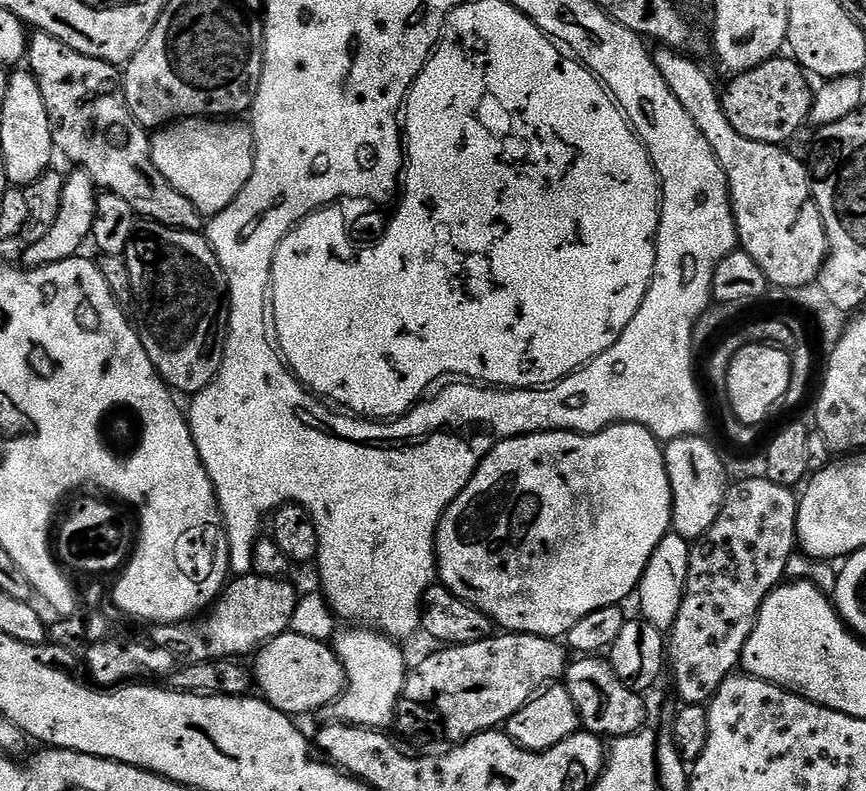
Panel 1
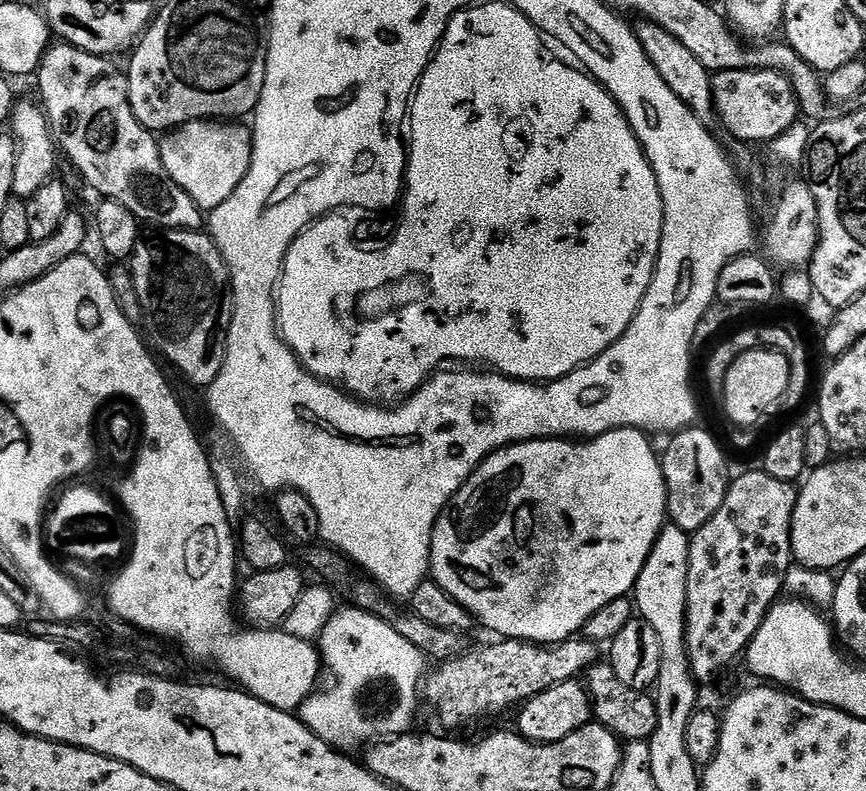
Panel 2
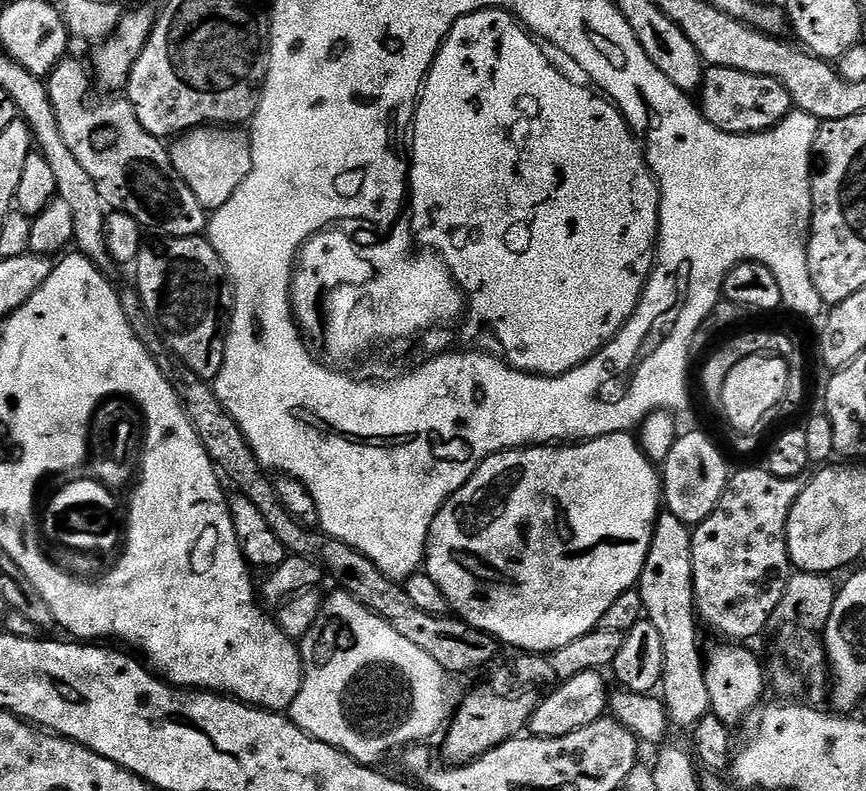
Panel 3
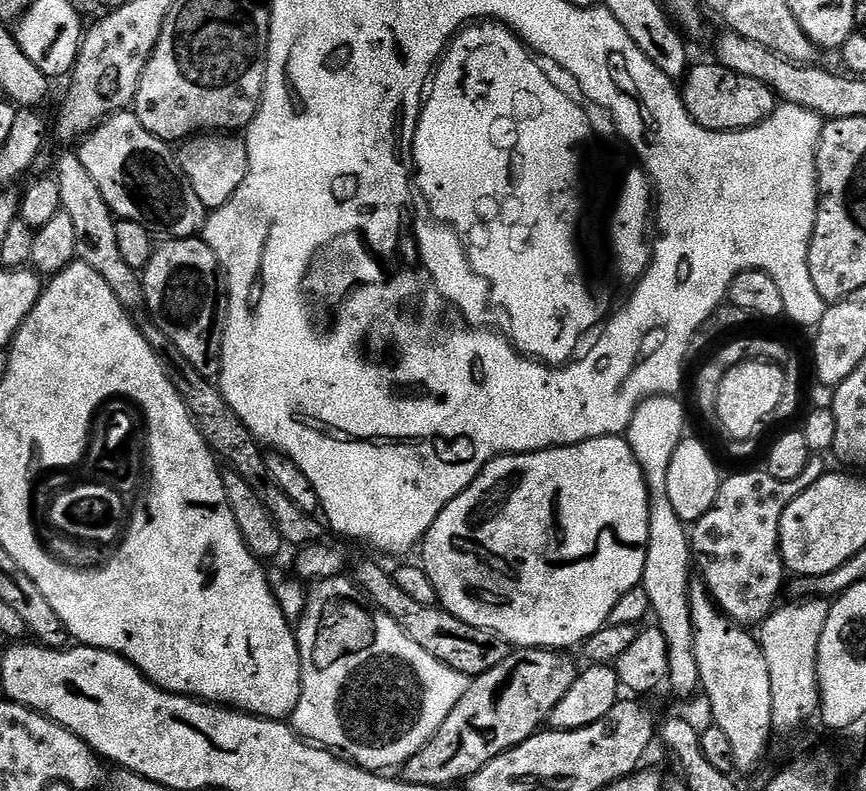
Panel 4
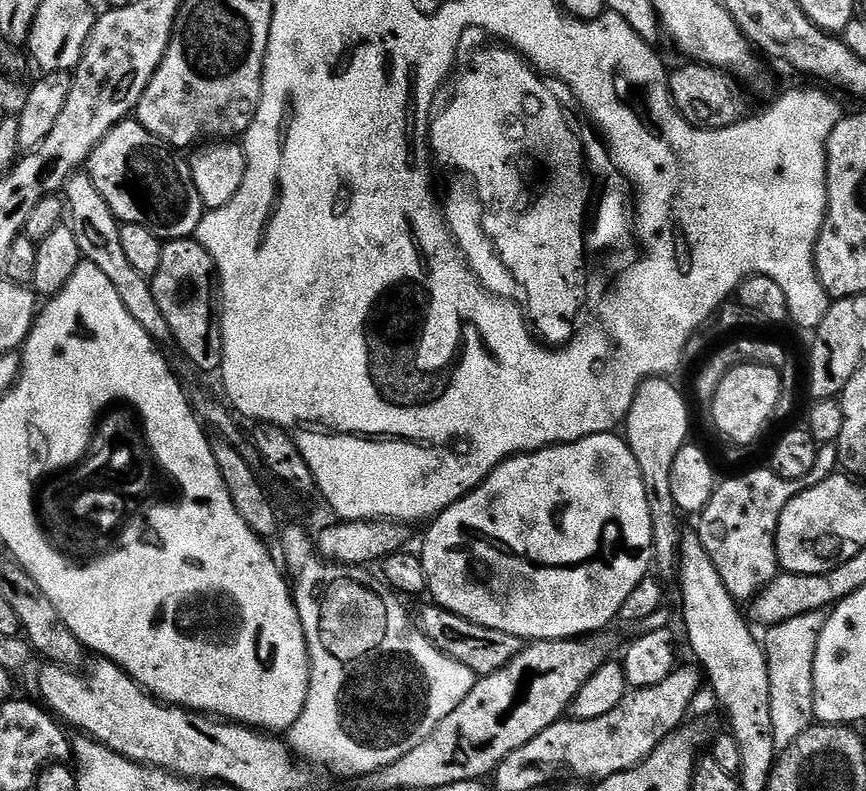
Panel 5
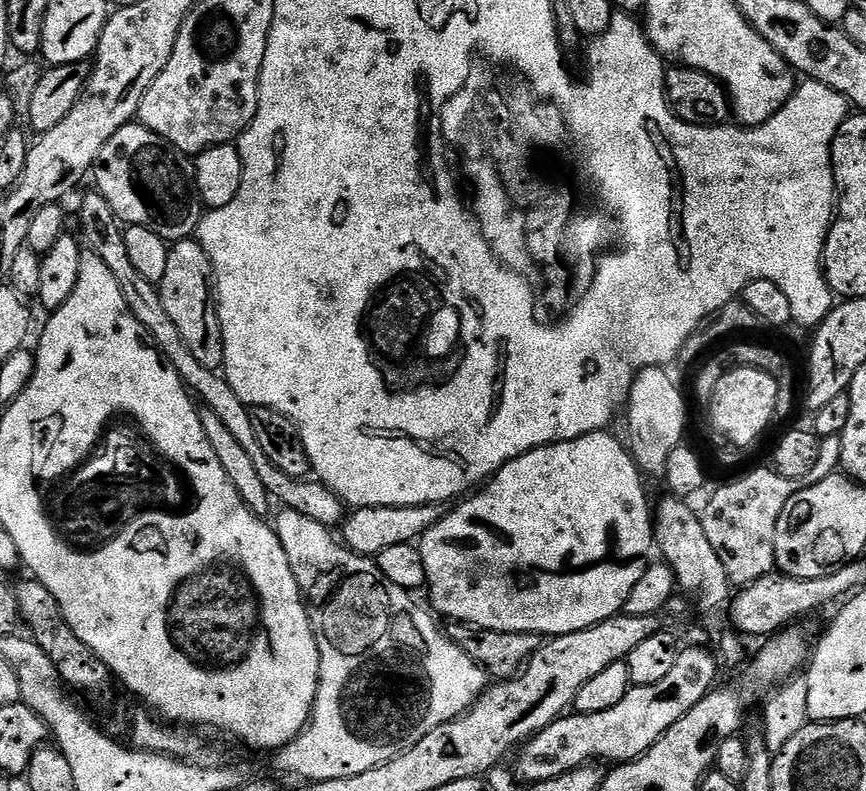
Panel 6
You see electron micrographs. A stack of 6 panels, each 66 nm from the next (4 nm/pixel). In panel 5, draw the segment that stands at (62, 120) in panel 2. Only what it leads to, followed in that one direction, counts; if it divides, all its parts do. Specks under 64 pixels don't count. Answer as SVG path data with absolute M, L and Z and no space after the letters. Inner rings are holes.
M135 118L124 120L90 154L86 165L89 178L98 186L98 194L106 198L106 206L116 216L121 224L137 224L146 226L161 242L170 240L187 240L195 237L198 226L205 214L205 206L198 194L198 186L194 186L192 171L185 159L177 149L158 139L150 130L146 130Z

